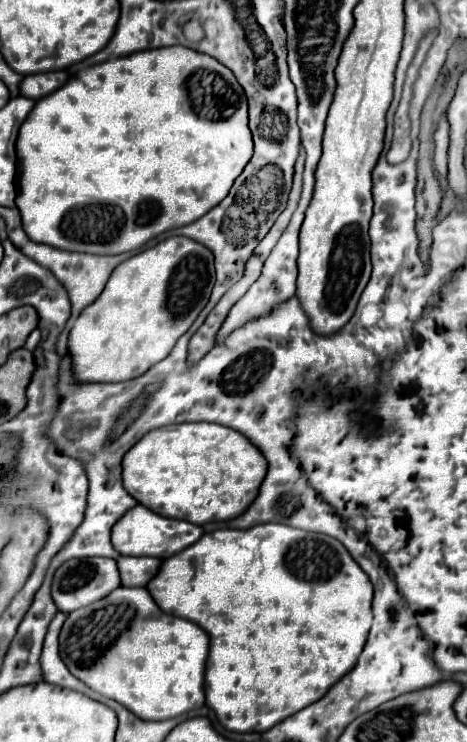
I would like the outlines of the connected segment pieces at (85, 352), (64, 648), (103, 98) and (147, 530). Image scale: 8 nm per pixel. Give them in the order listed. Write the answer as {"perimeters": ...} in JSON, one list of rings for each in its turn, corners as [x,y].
{"perimeters":[[[[169,237],[169,239],[161,241],[161,243],[157,243],[155,247],[145,249],[145,251],[133,255],[131,259],[123,261],[121,265],[117,265],[115,271],[111,273],[105,289],[101,291],[101,295],[93,301],[93,305],[89,305],[89,307],[85,307],[85,309],[81,311],[81,315],[77,317],[75,325],[73,325],[71,331],[69,331],[69,343],[67,343],[67,347],[69,347],[69,355],[71,355],[71,371],[73,371],[75,381],[77,381],[77,383],[113,383],[113,381],[115,381],[115,383],[121,383],[121,381],[135,379],[135,377],[143,375],[145,371],[149,371],[155,363],[163,361],[163,359],[171,353],[171,349],[175,347],[177,339],[179,339],[179,337],[193,325],[193,321],[199,317],[199,313],[203,311],[203,307],[205,307],[207,301],[209,301],[213,283],[215,283],[213,253],[211,253],[207,247],[203,247],[201,243],[197,243],[197,241],[193,241],[193,239],[189,239],[189,237]]],[[[117,587],[105,599],[69,613],[59,635],[59,655],[67,669],[141,719],[171,719],[203,707],[207,651],[209,637],[201,627],[165,615],[141,587]]],[[[175,45],[163,49],[147,49],[127,57],[115,57],[91,65],[87,69],[81,69],[63,87],[53,91],[53,95],[47,95],[45,99],[39,99],[35,103],[33,111],[29,113],[29,117],[19,129],[15,151],[17,151],[17,173],[19,173],[19,193],[15,205],[21,211],[21,223],[29,239],[63,251],[119,255],[143,247],[159,233],[197,221],[207,211],[211,211],[217,203],[221,203],[227,197],[233,181],[241,175],[243,167],[249,163],[253,155],[253,139],[247,127],[247,99],[235,75],[217,59],[193,51],[189,47]]],[[[135,505],[113,525],[111,543],[119,555],[133,555],[133,557],[163,555],[157,559],[167,559],[167,557],[175,555],[177,551],[183,551],[185,547],[193,545],[201,535],[203,535],[203,527],[199,527],[199,525],[193,525],[193,523],[181,521],[181,519],[167,519],[167,517],[153,513],[151,509],[147,509],[143,505]]]]}

